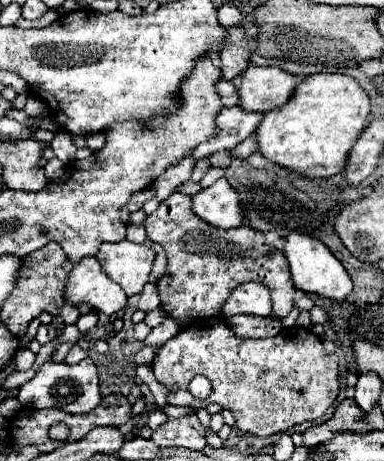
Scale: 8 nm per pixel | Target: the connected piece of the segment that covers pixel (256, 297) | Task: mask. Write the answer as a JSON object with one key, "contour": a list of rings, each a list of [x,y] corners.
{"contour":[[[244,283],[238,285],[222,307],[224,317],[232,317],[238,313],[268,317],[272,313],[272,302],[268,287],[262,283]]]}

